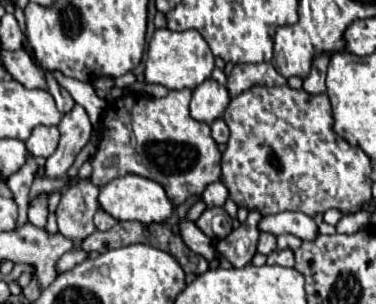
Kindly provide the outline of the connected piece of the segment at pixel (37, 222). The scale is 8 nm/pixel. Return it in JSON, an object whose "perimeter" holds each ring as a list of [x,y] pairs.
{"perimeter":[[[39,195],[31,201],[31,207],[29,207],[29,223],[33,223],[35,227],[43,229],[47,225],[47,197],[45,195]]]}

